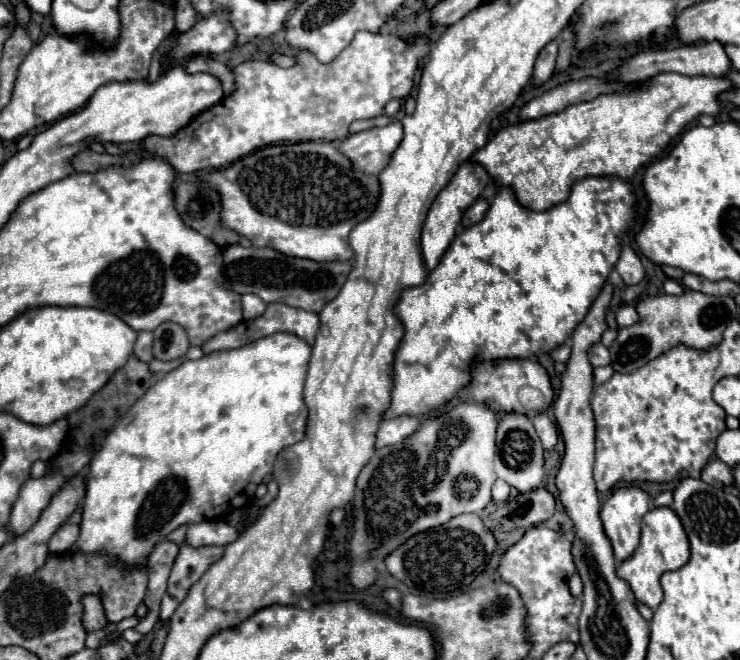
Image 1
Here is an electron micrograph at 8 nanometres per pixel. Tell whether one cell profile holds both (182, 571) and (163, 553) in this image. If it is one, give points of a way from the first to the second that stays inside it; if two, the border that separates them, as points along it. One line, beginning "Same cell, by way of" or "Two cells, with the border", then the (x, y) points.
Two cells, with the border (159, 621), (158, 617), (162, 597), (166, 594), (168, 579), (174, 561), (178, 556), (179, 544)

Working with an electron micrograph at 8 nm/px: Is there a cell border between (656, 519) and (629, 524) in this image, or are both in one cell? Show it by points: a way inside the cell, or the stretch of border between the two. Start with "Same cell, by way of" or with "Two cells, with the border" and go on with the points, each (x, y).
Two cells, with the border (618, 565), (629, 559), (638, 548), (641, 539), (642, 519), (652, 507)

